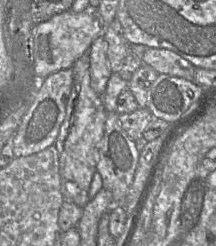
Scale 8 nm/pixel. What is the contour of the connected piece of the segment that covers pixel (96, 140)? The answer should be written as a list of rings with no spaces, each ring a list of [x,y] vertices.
[[[89,49],[72,66],[73,83],[66,114],[54,146],[59,153],[59,174],[64,201],[83,208],[89,202],[89,189],[96,170],[98,151],[104,136],[107,111],[91,87]]]

